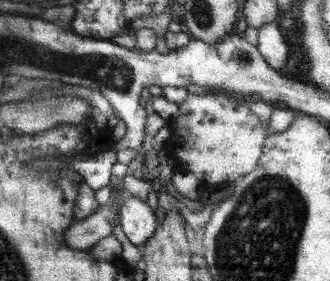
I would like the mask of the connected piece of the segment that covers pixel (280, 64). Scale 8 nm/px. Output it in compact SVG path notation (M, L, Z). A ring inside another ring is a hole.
M276 22L260 27L257 46L258 52L266 60L266 64L278 73L286 67L286 60L290 53L289 43L280 29L280 25Z

